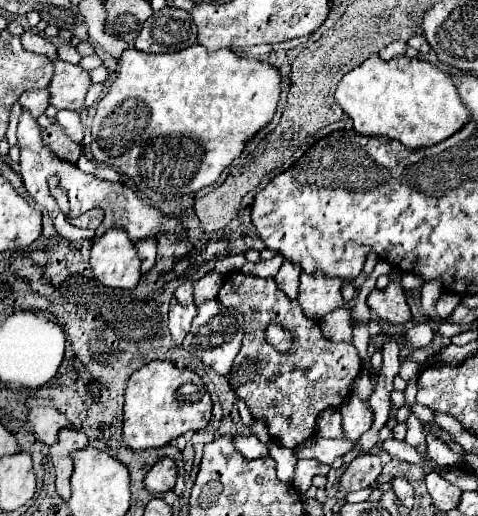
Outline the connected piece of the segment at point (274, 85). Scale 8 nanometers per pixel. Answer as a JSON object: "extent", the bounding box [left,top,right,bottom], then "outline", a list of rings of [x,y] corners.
{"extent":[91,44,281,208],"outline":[[[201,44],[171,54],[147,54],[129,48],[119,60],[119,76],[97,104],[91,128],[91,154],[101,164],[115,166],[119,172],[127,174],[137,184],[139,198],[149,206],[161,208],[165,200],[173,202],[181,196],[199,192],[185,190],[189,172],[193,172],[189,186],[211,186],[221,172],[239,158],[245,144],[275,116],[281,94],[281,72],[269,62],[239,58],[231,50],[209,52]]]}

